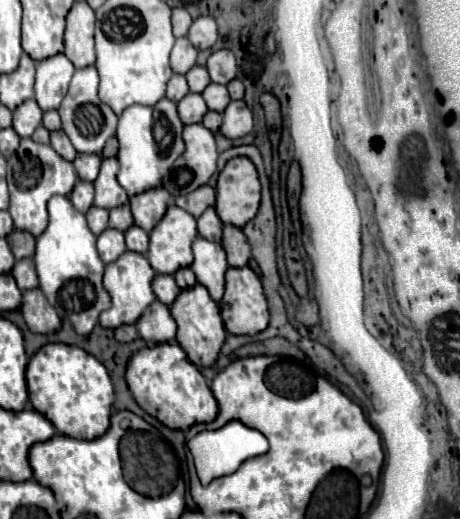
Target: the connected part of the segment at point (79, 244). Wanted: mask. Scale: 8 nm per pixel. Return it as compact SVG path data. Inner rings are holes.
M52 196L48 200L48 214L48 228L38 236L34 254L40 288L58 314L74 324L78 334L90 334L100 312L110 306L110 296L102 286L104 262L96 252L96 236L90 232L86 216L66 196Z

